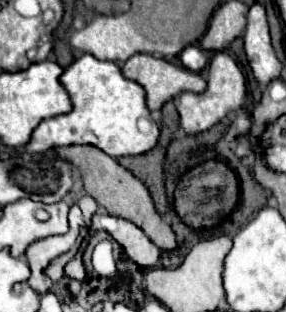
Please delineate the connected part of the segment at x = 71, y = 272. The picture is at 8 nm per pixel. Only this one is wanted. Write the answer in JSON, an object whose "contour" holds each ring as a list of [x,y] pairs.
{"contour":[[[80,250],[75,257],[67,263],[64,268],[64,274],[75,280],[84,281],[85,279],[85,267],[83,265],[83,250]]]}

